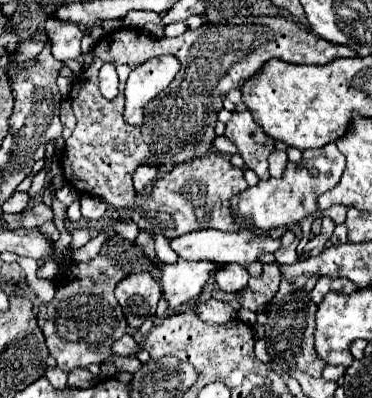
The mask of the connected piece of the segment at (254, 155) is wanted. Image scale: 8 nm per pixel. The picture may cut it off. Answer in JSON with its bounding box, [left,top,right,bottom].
[225,110,275,180]

